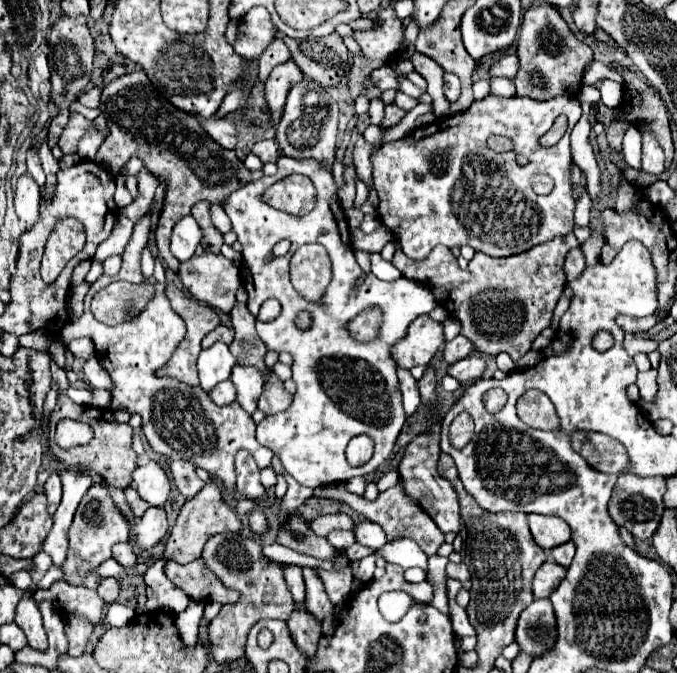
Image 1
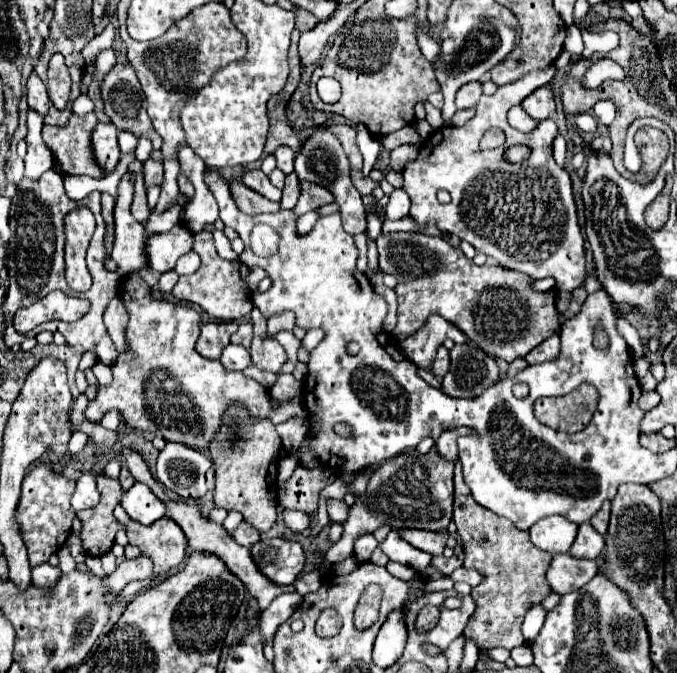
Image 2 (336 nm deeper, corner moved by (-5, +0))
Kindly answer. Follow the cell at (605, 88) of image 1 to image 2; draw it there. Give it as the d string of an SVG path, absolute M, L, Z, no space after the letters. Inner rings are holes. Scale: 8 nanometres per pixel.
M600 100L600 102L596 102L592 112L594 112L594 118L598 120L598 124L610 126L614 116L616 116L616 106L610 100Z

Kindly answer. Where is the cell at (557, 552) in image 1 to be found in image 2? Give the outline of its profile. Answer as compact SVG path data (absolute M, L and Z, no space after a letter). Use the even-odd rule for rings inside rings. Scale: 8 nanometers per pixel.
M582 524L578 530L578 536L570 548L570 554L576 558L590 558L596 560L604 548L604 538L598 534L592 524Z

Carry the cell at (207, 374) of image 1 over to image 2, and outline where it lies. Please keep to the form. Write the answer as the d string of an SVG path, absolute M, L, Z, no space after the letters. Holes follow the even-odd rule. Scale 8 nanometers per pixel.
M230 344L224 352L222 352L222 358L220 362L224 364L226 370L244 370L252 364L250 360L250 352L244 348L244 346L238 346L238 344Z

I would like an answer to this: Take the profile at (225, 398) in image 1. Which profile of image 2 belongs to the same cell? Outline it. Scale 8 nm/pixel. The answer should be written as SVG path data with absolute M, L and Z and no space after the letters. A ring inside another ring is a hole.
M280 330L274 334L274 338L284 346L286 354L288 354L288 362L284 364L282 372L292 372L294 366L296 366L296 352L298 352L298 346L300 346L300 340L292 334L292 332L286 332L286 330Z

